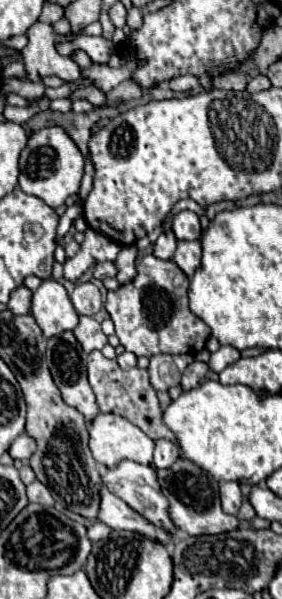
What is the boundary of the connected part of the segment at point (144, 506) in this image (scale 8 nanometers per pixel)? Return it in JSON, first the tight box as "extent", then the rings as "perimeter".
{"extent":[103,461,177,533],"perimeter":[[[121,461],[117,467],[103,471],[103,485],[113,495],[117,495],[119,499],[123,499],[139,515],[143,515],[145,519],[149,519],[153,525],[165,527],[167,531],[177,533],[177,529],[173,527],[173,523],[169,519],[169,513],[167,513],[167,505],[169,503],[165,503],[165,495],[161,495],[161,489],[157,487],[157,477],[155,477],[153,467],[139,465],[139,463],[133,463],[133,461]]]}

